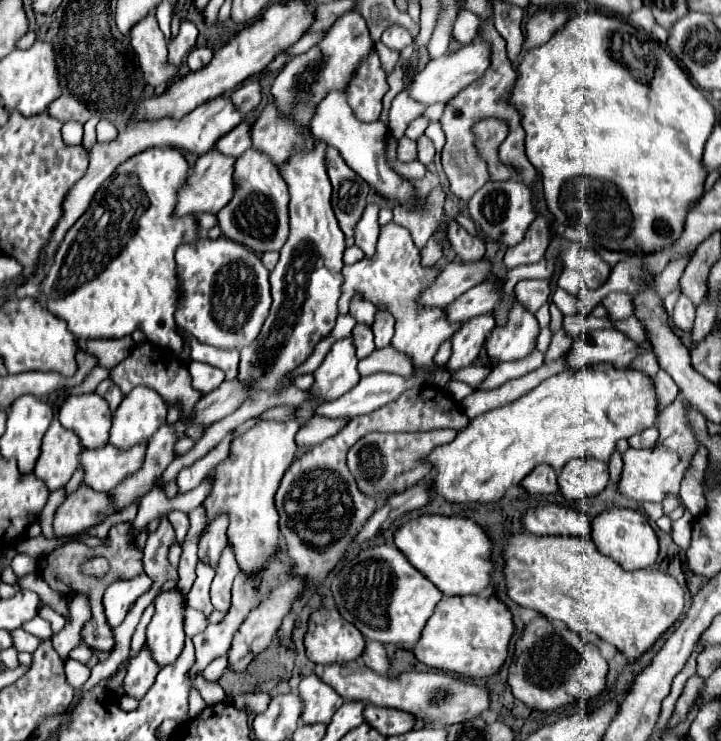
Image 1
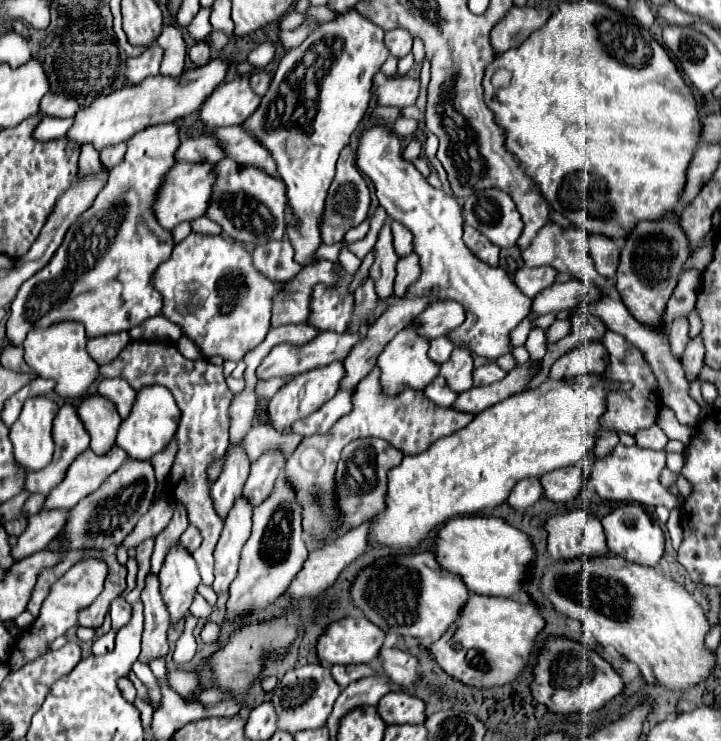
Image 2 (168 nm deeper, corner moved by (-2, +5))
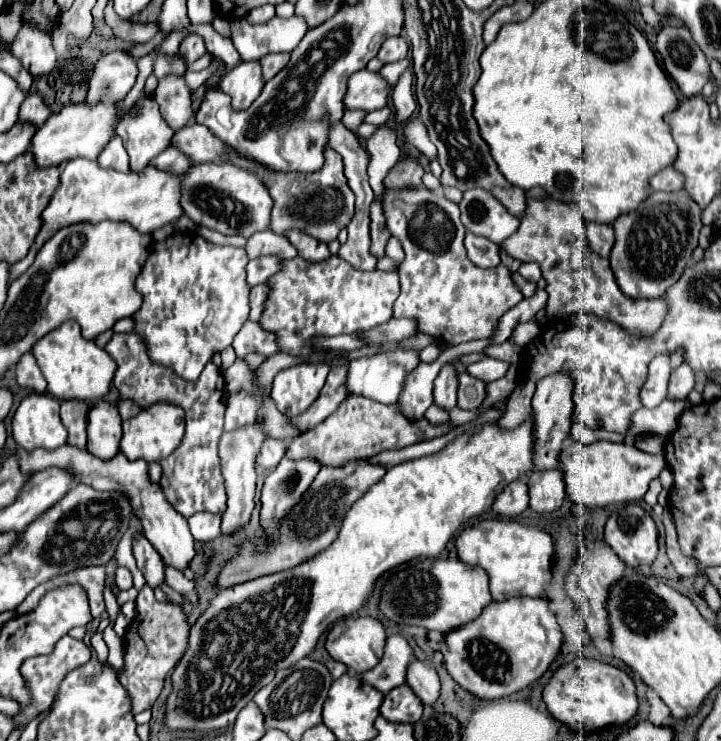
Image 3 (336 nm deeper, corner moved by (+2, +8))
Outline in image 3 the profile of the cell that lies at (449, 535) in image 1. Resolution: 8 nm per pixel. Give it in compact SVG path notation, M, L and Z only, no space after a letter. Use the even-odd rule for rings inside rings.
M480 519L474 523L468 523L458 537L454 539L456 545L456 555L462 563L470 563L470 565L478 565L484 567L484 571L488 573L490 579L490 591L492 591L492 599L494 601L504 601L510 597L520 597L522 593L526 597L544 597L544 591L550 583L550 563L552 563L552 555L554 555L554 545L552 545L552 537L536 527L530 525L522 525L518 521L504 521L504 519Z

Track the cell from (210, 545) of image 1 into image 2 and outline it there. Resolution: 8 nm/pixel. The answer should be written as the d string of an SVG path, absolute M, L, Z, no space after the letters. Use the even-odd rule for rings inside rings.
M238 442L228 448L222 464L222 472L212 486L212 498L216 502L216 510L220 510L220 516L226 516L228 510L232 508L234 498L242 494L248 474L250 474L250 460L242 444Z

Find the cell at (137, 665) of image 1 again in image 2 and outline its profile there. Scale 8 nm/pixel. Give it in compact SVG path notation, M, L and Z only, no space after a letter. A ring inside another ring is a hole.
M154 574L146 576L146 586L142 590L142 604L144 604L144 634L142 634L140 660L148 664L158 656L168 654L166 632L170 626L170 614L160 594L158 576Z

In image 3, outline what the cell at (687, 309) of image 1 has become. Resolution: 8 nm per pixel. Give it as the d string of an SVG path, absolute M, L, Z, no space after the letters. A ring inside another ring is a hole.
M656 355L656 359L652 359L650 371L648 371L648 381L640 393L644 407L656 407L664 401L664 397L668 395L670 371L672 371L670 355Z

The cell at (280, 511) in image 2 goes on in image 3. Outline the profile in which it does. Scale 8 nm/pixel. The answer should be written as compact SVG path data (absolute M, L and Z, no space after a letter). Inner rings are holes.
M282 459L280 465L276 469L270 471L270 475L264 481L262 487L262 509L260 509L260 525L266 533L266 539L270 539L272 543L280 537L280 527L282 527L282 519L286 519L288 511L300 503L304 491L310 487L310 483L314 481L316 473L320 471L320 463L316 459L300 459L300 461L292 461L292 459Z

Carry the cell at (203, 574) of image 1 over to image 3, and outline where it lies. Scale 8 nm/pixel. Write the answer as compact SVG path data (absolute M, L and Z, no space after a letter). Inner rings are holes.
M114 333L112 341L106 345L108 355L116 361L118 369L114 375L114 387L120 391L124 399L134 399L140 407L168 401L180 405L186 411L186 433L180 441L180 447L168 455L168 459L160 461L162 479L160 487L174 509L180 515L190 517L196 511L224 513L226 509L226 493L224 493L224 477L220 471L220 457L216 455L216 447L220 443L222 427L224 427L224 379L220 369L214 363L208 363L202 375L196 381L180 379L168 367L154 363L148 357L148 347L140 335L134 333Z

